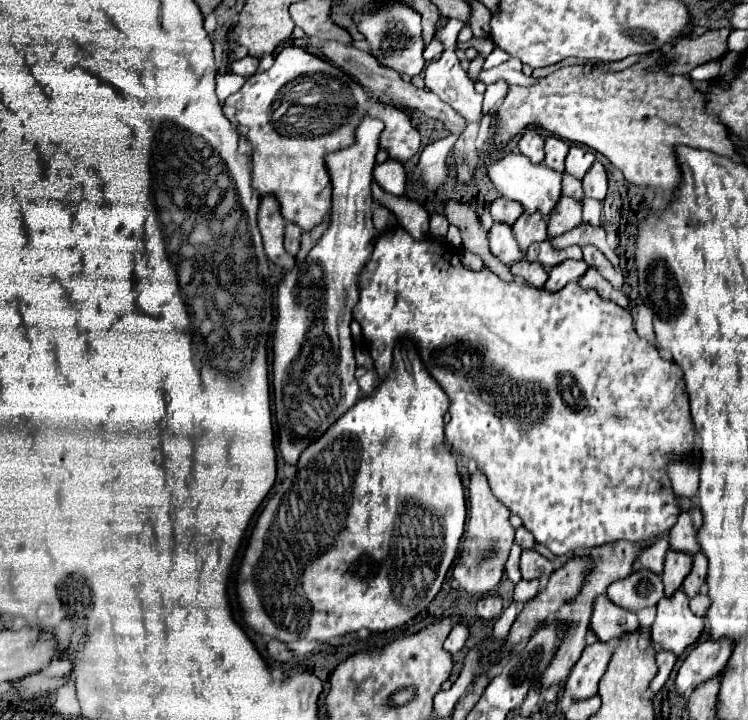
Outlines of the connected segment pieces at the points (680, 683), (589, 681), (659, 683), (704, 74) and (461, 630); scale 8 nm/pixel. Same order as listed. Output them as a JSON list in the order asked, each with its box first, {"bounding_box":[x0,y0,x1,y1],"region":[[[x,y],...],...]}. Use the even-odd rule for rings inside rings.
[{"bounding_box":[674,640,732,694],"region":[[[706,640],[692,646],[676,674],[674,680],[676,692],[686,694],[704,680],[712,680],[714,676],[718,676],[718,672],[730,658],[730,648],[732,648],[730,640],[716,640],[716,642]]]},{"bounding_box":[564,642,610,700],"region":[[[596,642],[588,646],[576,666],[572,668],[564,692],[572,700],[586,700],[594,694],[598,694],[598,682],[606,672],[606,666],[610,662],[610,650],[604,642]]]},{"bounding_box":[650,652,676,694],"region":[[[658,652],[656,654],[656,664],[658,664],[658,674],[656,678],[650,682],[650,692],[656,694],[668,680],[674,664],[676,664],[676,656],[672,652]]]},{"bounding_box":[690,60,720,82],"region":[[[712,60],[712,62],[706,62],[706,64],[700,64],[698,68],[694,68],[690,72],[690,78],[692,80],[698,80],[698,82],[704,82],[704,80],[712,80],[714,76],[720,74],[720,60]]]},{"bounding_box":[444,624,472,654],"region":[[[458,624],[458,626],[454,626],[452,632],[448,634],[448,638],[446,638],[446,642],[444,642],[444,648],[454,654],[454,652],[458,652],[458,650],[462,650],[462,648],[466,646],[466,642],[468,642],[470,636],[472,636],[470,624]]]}]

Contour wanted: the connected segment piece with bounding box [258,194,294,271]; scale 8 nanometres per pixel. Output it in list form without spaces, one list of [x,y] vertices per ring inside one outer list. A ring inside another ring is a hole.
[[[266,194],[266,198],[262,198],[262,202],[260,202],[258,228],[262,232],[264,250],[266,250],[266,256],[270,258],[270,262],[274,262],[274,264],[282,266],[285,271],[289,271],[294,266],[294,258],[284,250],[284,244],[282,244],[286,220],[280,214],[278,200],[274,194]]]

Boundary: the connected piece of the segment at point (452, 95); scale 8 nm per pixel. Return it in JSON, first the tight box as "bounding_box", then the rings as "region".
{"bounding_box":[426,20,486,122],"region":[[[446,20],[438,30],[436,30],[436,38],[442,42],[444,52],[438,60],[434,60],[432,64],[426,66],[426,88],[432,90],[434,94],[438,94],[446,104],[450,104],[458,114],[462,114],[468,122],[482,122],[482,118],[486,116],[482,112],[482,94],[478,94],[474,90],[474,82],[468,78],[468,74],[462,70],[460,60],[456,56],[456,42],[458,42],[458,34],[462,30],[462,22],[458,20]]]}

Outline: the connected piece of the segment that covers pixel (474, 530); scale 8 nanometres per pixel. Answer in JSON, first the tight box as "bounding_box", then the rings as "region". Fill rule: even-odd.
{"bounding_box":[454,472,514,596],"region":[[[482,472],[472,474],[468,492],[470,492],[468,524],[462,538],[462,552],[458,564],[454,566],[454,578],[464,592],[474,596],[474,594],[488,594],[498,586],[510,546],[514,542],[514,526],[508,520],[510,510],[490,492],[488,480]]]}

